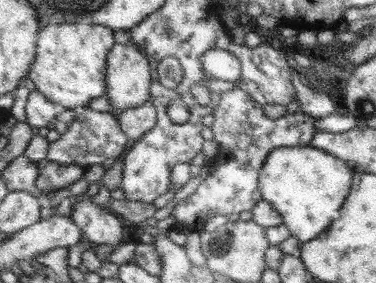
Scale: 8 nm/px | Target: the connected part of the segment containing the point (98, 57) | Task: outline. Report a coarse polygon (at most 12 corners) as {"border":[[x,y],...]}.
{"border":[[42,26],[30,80],[78,111],[107,94],[113,29]]}

